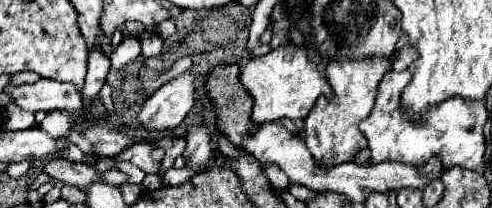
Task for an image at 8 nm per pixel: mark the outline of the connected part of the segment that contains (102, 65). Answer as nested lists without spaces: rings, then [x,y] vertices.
[[[91,50],[89,52],[89,70],[87,70],[87,78],[85,78],[85,88],[83,88],[83,98],[93,100],[101,86],[105,84],[109,72],[109,58],[101,52],[101,50]]]

